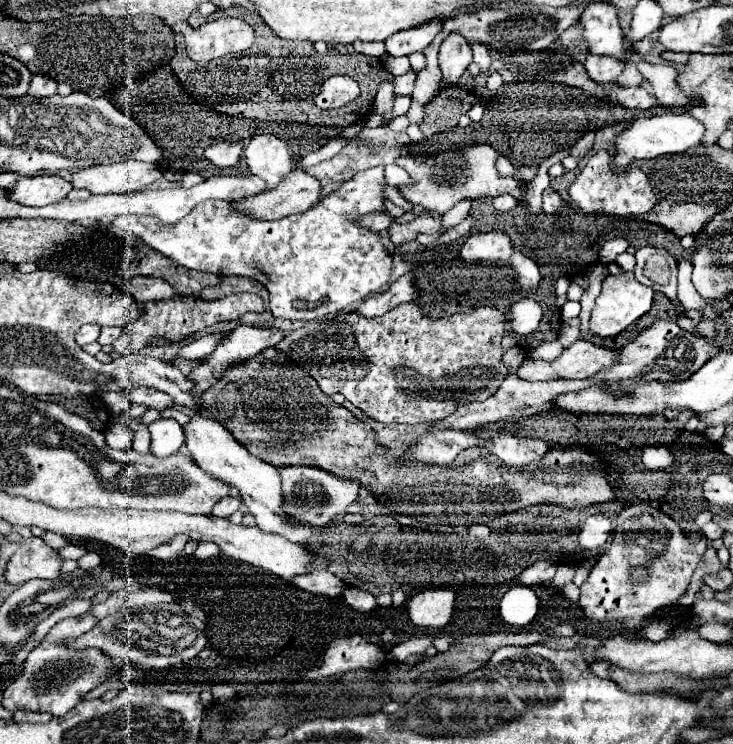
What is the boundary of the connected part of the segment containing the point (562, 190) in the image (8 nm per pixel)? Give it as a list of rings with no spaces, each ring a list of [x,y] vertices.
[[[585,157],[580,161],[577,168],[573,171],[566,172],[562,177],[552,179],[550,181],[550,185],[554,187],[554,190],[557,191],[564,201],[568,201],[568,203],[572,203],[571,199],[569,199],[567,189],[570,184],[573,183],[574,179],[579,175],[582,169],[588,162],[588,157]]]

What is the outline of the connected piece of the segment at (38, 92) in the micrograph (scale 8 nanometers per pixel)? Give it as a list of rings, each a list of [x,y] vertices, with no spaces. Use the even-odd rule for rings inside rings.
[[[32,75],[30,95],[36,97],[36,99],[56,95],[56,81],[54,81],[54,79],[48,79],[48,77],[44,77],[44,75],[36,75],[36,77]]]

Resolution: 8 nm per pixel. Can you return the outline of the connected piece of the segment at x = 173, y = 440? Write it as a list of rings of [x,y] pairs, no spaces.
[[[156,419],[148,425],[152,435],[152,453],[160,457],[168,457],[178,453],[184,443],[184,431],[176,419]]]

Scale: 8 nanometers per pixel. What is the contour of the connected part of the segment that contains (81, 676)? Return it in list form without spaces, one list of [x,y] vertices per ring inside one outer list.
[[[87,612],[82,617],[70,617],[56,623],[50,629],[50,633],[42,639],[42,643],[30,651],[16,679],[4,689],[2,707],[8,711],[18,711],[18,709],[46,711],[60,717],[70,709],[74,709],[88,691],[112,679],[112,675],[118,675],[124,661],[112,659],[98,649],[76,651],[74,647],[68,645],[72,639],[78,639],[82,633],[90,631],[95,626],[95,622],[96,619]]]

